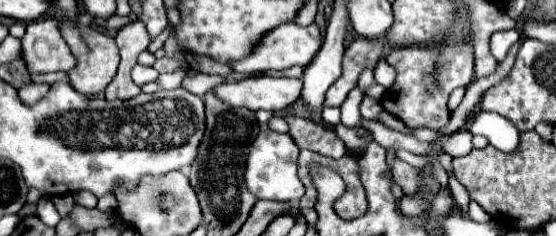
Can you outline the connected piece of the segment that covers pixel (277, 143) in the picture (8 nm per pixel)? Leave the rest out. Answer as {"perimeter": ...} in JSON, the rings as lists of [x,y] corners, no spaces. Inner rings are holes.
{"perimeter":[[[263,130],[251,148],[251,156],[247,156],[247,190],[253,192],[257,200],[299,200],[305,194],[305,186],[297,176],[297,158],[299,146],[291,140],[289,134],[279,134],[273,130]]]}

